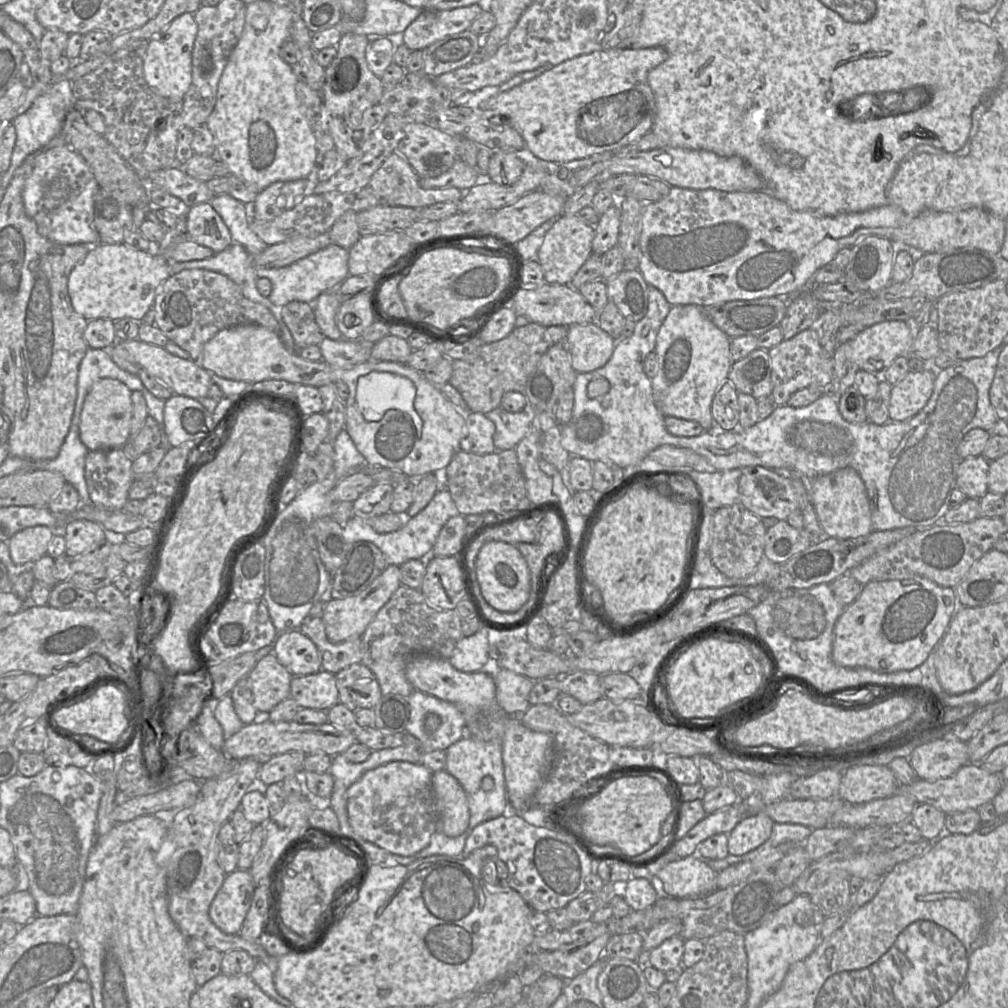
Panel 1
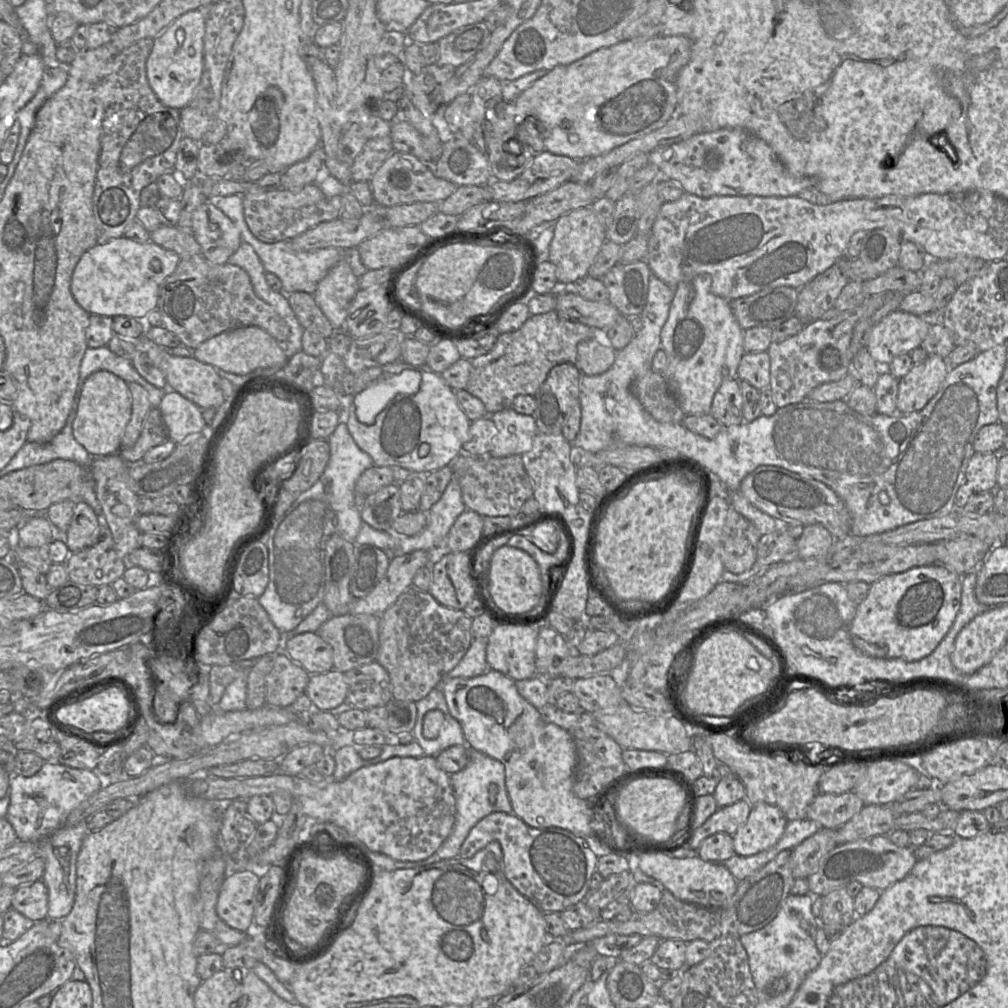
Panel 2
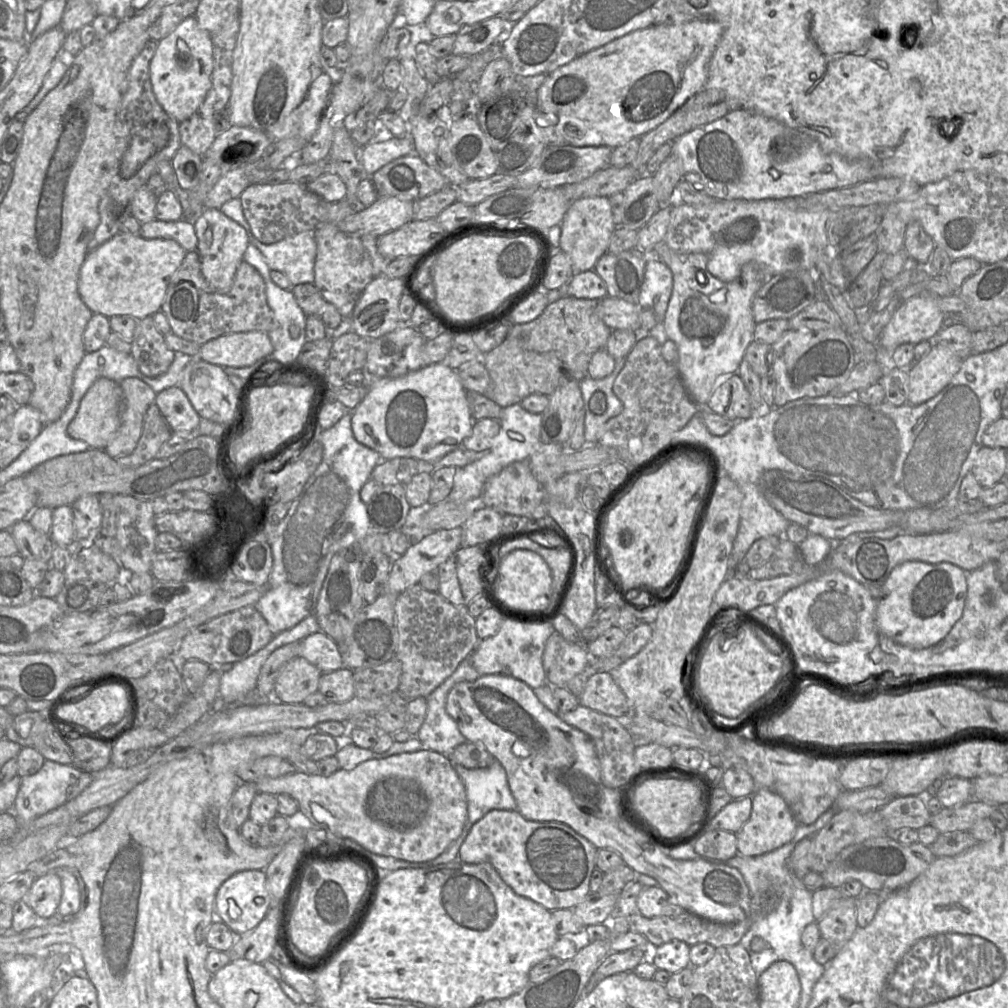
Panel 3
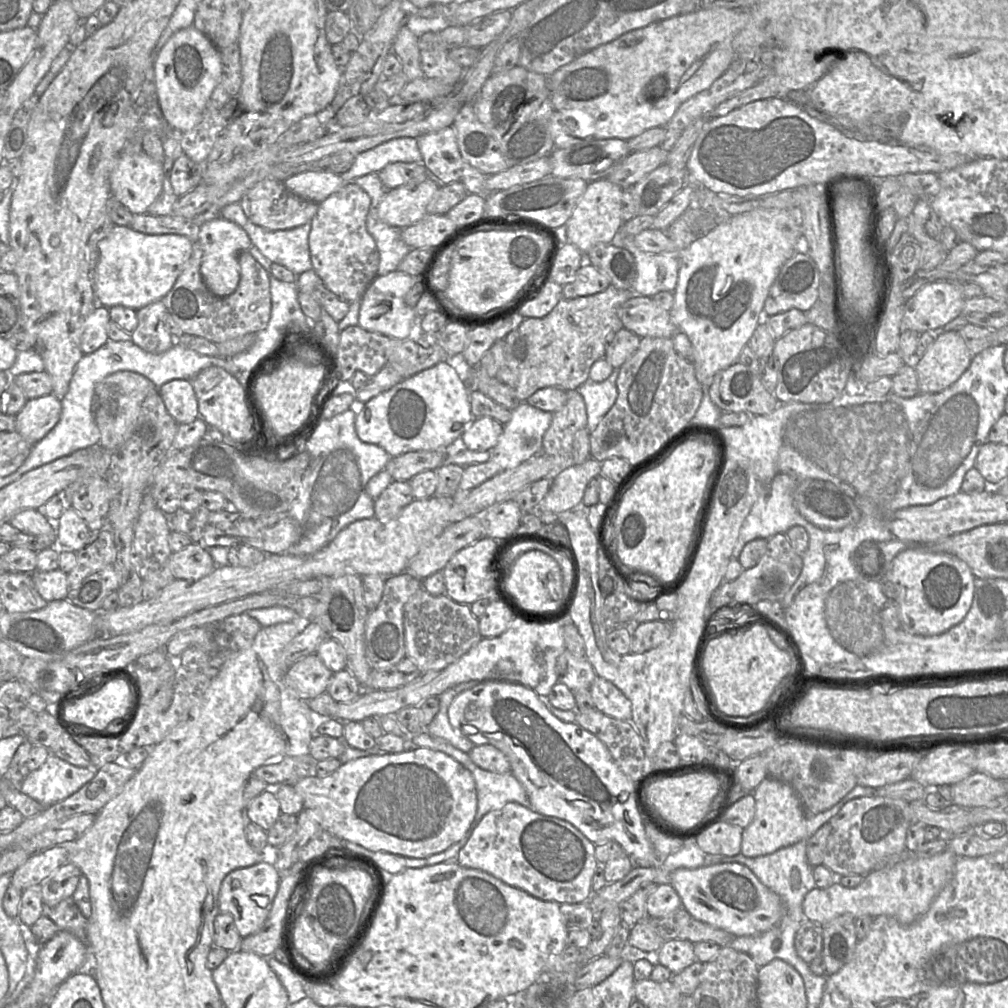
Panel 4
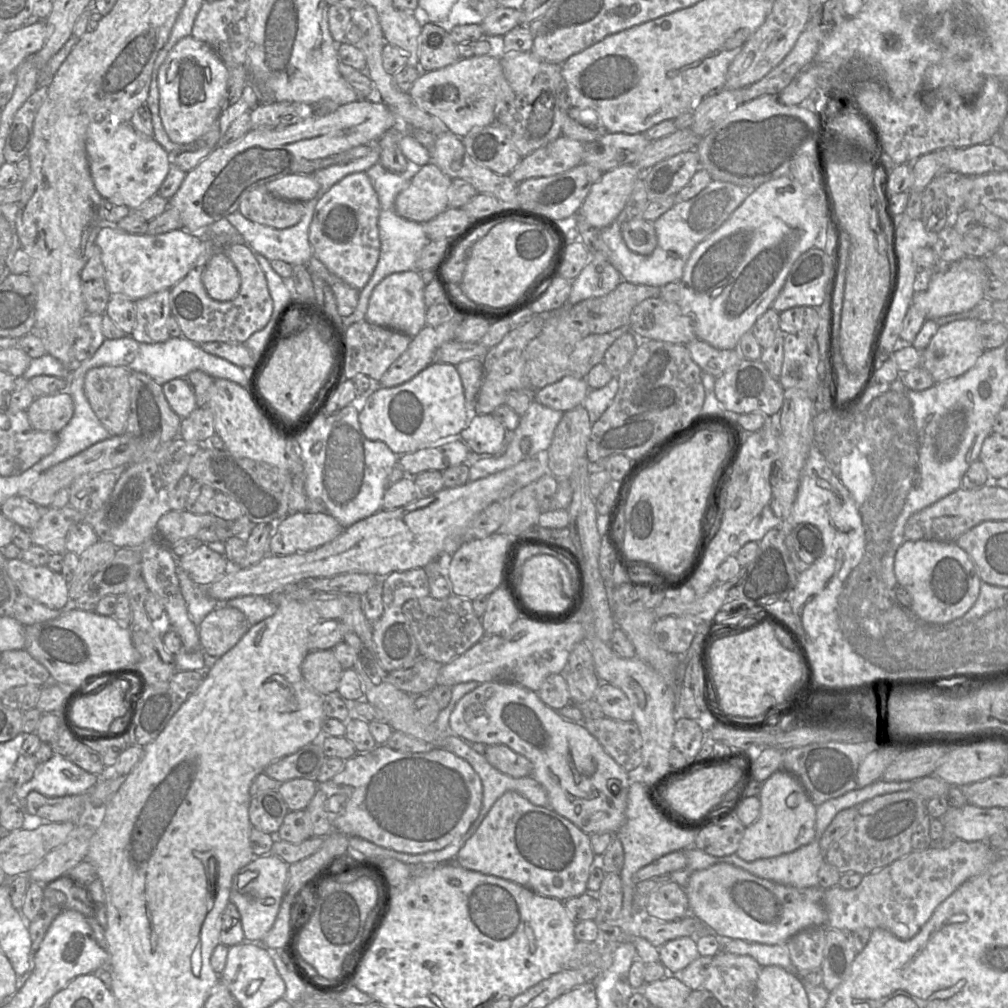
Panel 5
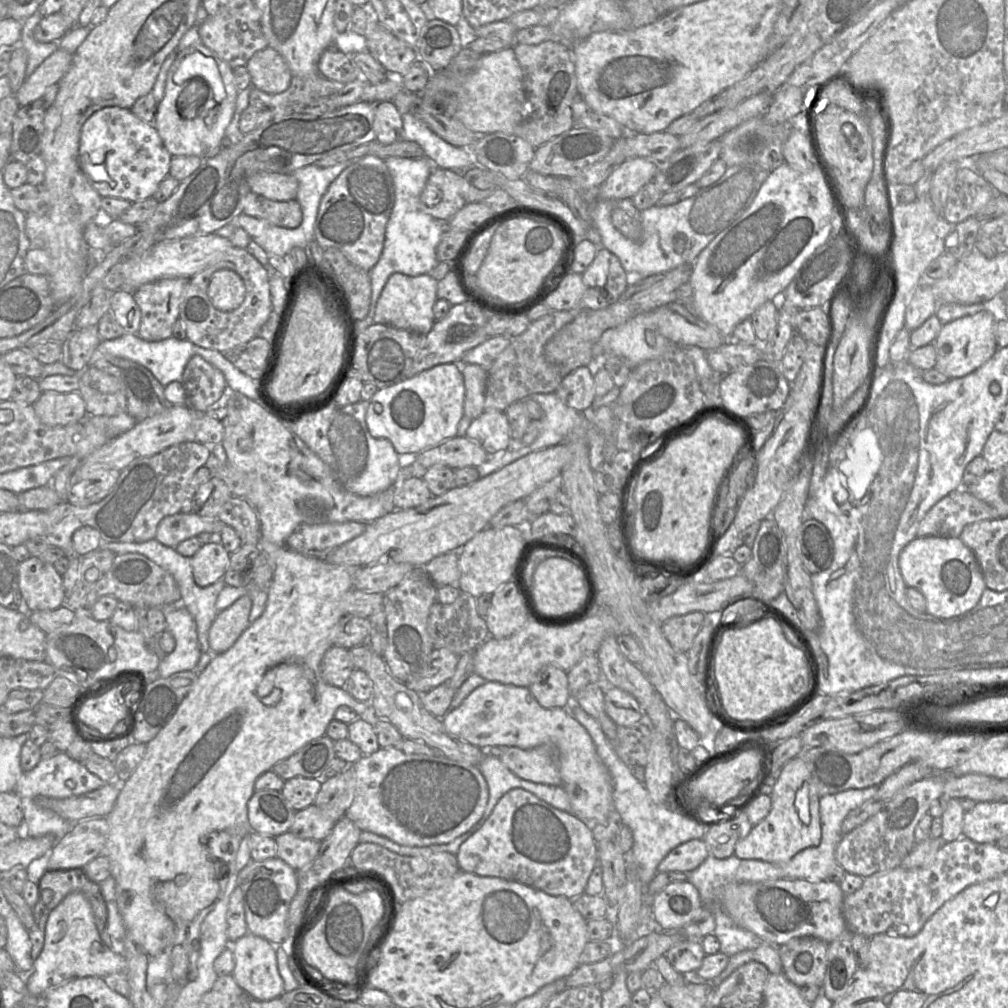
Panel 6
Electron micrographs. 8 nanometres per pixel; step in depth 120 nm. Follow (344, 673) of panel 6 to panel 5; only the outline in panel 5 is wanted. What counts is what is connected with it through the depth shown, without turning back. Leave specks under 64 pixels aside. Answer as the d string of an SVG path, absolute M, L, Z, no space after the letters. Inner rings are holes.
M332 649L309 651L301 664L305 681L320 695L337 692L343 671Z

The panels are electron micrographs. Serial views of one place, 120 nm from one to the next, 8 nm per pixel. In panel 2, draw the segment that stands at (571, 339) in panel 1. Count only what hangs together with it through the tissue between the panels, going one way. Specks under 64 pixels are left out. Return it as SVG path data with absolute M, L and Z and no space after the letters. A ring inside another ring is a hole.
M591 338L578 344L575 365L584 375L600 375L613 365L615 358L616 350Z

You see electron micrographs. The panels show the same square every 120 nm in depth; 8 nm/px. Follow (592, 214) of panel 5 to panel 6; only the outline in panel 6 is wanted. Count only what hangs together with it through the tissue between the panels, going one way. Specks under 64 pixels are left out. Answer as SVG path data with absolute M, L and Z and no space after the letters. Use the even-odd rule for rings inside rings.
M627 158L597 190L597 199L632 198L644 185L653 181L658 163L642 158Z

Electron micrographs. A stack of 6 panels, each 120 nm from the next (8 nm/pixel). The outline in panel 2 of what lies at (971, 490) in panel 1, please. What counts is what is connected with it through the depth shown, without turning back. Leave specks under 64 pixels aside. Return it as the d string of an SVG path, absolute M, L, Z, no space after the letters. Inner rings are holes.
M974 453L966 470L966 483L975 494L997 488L998 462L998 453Z

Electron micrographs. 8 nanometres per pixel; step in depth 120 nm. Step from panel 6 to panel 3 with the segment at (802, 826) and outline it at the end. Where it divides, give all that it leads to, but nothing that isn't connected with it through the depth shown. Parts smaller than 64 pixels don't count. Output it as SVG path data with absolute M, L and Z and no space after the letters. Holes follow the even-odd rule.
M768 789L756 790L752 797L752 810L737 835L737 850L742 856L758 856L771 852L792 840L798 827L790 807L778 794Z

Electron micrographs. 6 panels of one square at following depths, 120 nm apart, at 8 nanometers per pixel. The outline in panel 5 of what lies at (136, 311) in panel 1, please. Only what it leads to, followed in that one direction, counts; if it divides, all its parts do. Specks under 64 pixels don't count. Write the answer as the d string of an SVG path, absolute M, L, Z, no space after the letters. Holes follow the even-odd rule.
M115 225L103 226L96 246L101 253L108 290L133 301L165 289L172 289L195 265L204 251L204 241L186 230L173 230L159 235L129 234Z

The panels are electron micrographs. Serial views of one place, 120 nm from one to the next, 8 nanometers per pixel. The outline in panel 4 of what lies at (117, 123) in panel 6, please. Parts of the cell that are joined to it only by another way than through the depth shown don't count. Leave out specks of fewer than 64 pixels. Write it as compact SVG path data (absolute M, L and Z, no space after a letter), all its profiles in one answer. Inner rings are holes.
M144 151L122 153L110 175L111 198L133 215L146 214L163 190L163 162L150 158Z

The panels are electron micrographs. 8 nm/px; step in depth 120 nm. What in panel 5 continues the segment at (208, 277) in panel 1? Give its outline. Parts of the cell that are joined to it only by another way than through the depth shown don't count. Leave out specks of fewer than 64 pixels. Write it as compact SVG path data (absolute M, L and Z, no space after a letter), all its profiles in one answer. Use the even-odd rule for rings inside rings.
M216 237L202 239L204 251L188 274L170 290L171 313L187 340L203 344L206 342L225 342L244 344L255 332L262 330L269 322L273 311L273 300L267 279L252 251L245 244L216 245ZM222 250L233 262L240 274L241 287L237 296L226 302L213 300L206 292L202 273L215 251Z

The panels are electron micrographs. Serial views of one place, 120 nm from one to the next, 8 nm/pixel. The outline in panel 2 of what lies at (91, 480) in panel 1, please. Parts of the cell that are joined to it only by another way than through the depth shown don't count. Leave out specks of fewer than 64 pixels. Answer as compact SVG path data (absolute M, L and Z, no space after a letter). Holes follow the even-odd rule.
M117 452L112 455L93 457L90 470L95 482L96 498L101 505L105 523L111 531L116 551L120 557L126 557L141 546L141 532L136 527L139 514L138 495L129 487L129 464Z

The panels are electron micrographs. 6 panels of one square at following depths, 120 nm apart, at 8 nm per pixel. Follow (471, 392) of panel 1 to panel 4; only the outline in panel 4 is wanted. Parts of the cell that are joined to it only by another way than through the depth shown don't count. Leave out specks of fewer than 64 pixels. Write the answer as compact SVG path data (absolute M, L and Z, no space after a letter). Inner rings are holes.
M610 284L606 290L593 295L562 298L544 317L525 318L503 339L505 356L496 378L514 391L519 402L526 402L533 393L545 387L556 387L565 391L577 390L589 379L590 368L594 362L605 357L606 348L614 335L624 327L618 310L635 295L632 289L620 289Z

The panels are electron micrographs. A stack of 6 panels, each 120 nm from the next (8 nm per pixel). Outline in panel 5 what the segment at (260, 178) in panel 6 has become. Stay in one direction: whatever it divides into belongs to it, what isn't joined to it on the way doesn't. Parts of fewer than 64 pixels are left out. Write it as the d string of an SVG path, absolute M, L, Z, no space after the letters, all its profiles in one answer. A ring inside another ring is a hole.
M289 173L268 182L265 186L274 196L277 195L300 202L314 199L320 190L320 185L313 174Z

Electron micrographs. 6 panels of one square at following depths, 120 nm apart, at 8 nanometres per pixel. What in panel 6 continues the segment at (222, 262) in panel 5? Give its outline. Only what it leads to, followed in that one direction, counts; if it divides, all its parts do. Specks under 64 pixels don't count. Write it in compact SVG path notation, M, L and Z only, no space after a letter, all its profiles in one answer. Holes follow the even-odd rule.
M221 269L212 274L207 292L215 308L229 312L243 303L246 287L243 279L235 271Z

